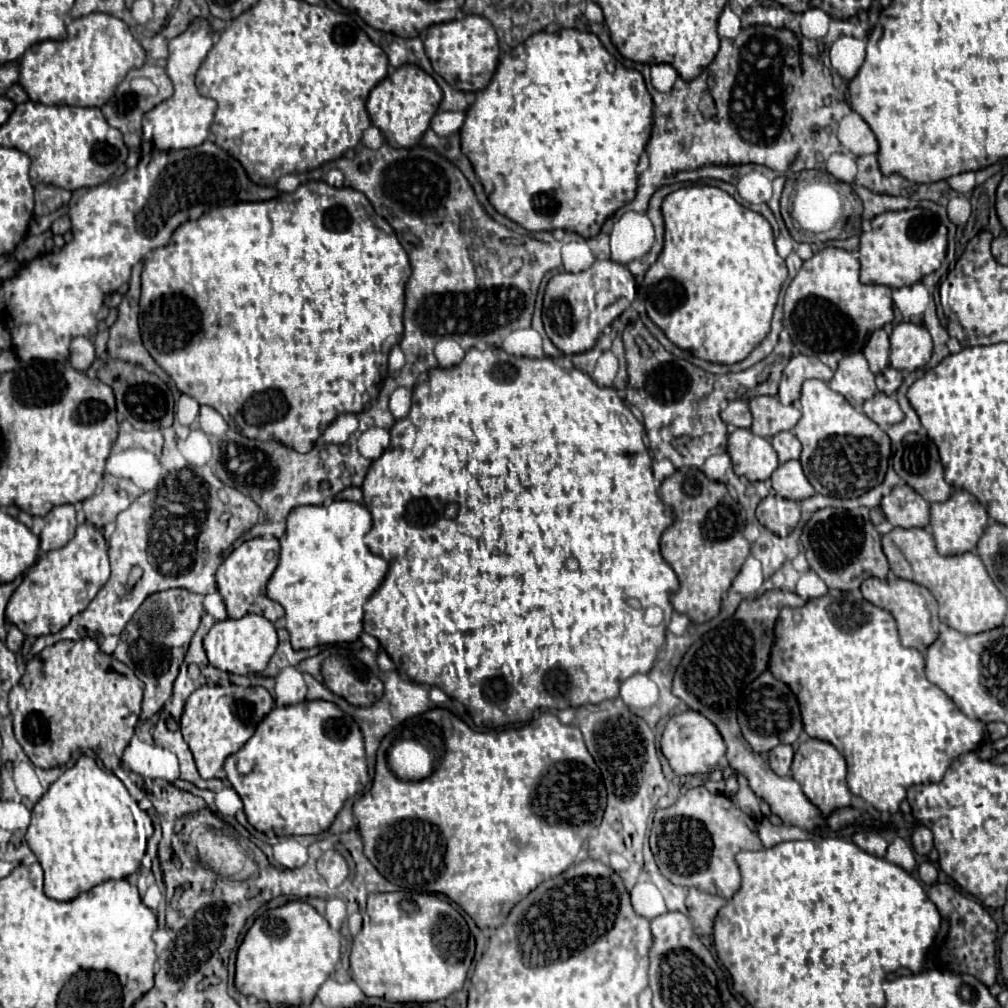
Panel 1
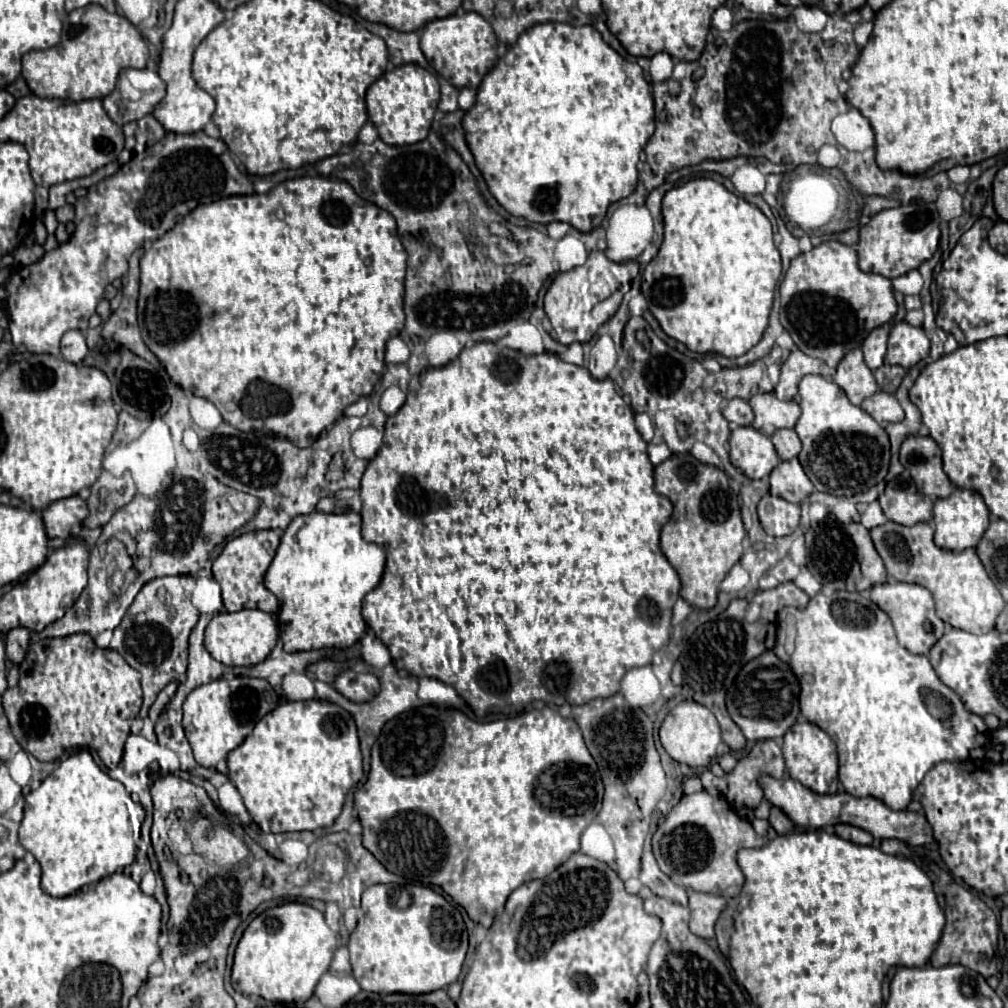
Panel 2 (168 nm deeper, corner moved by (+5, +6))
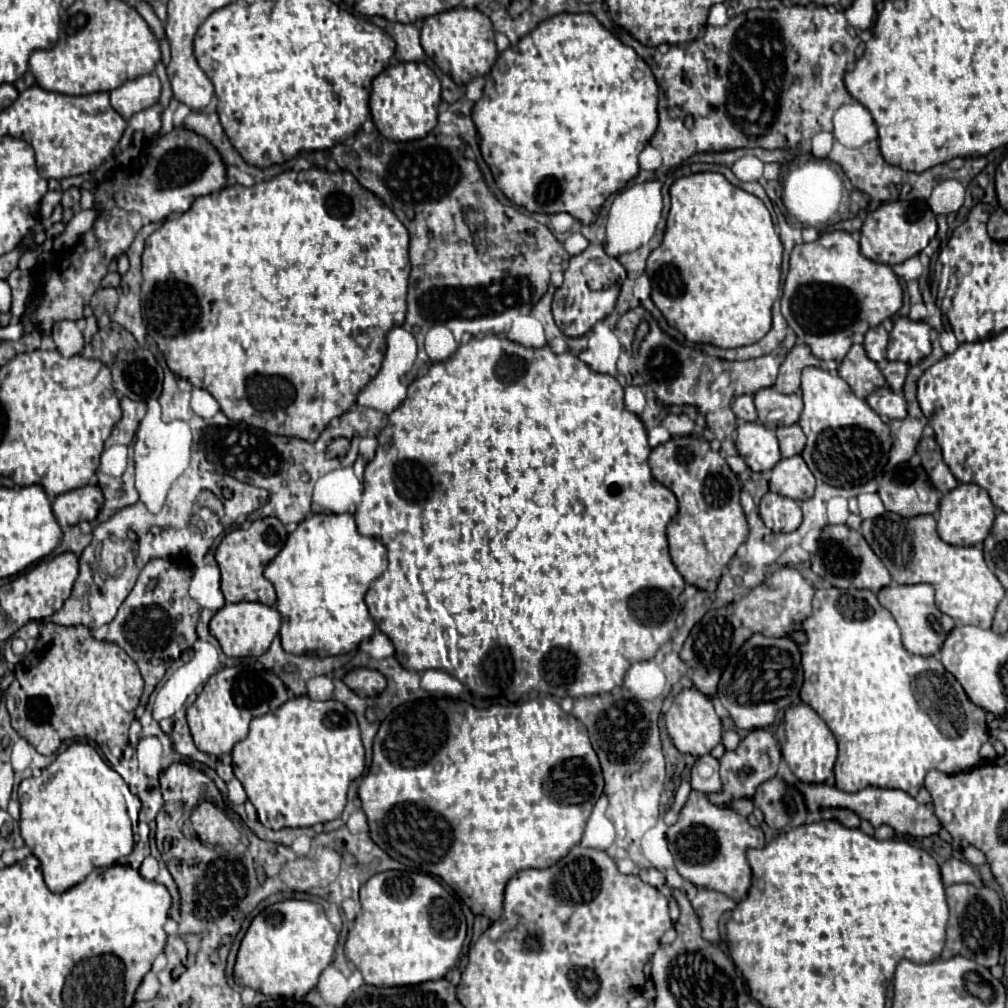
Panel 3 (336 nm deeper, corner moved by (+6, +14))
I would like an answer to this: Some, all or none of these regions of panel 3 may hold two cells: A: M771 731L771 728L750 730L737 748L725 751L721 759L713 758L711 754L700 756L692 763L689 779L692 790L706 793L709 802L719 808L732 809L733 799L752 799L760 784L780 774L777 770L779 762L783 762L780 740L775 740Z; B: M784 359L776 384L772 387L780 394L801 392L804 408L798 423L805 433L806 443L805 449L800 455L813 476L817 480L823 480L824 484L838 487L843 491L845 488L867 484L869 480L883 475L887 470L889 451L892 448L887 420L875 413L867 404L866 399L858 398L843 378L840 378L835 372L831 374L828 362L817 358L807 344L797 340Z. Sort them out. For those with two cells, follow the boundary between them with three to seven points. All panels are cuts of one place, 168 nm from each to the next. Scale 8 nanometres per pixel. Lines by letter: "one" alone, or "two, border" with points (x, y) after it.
A: two, border (719, 759), (721, 787), (718, 791), (707, 794)
B: two, border (827, 368), (813, 365), (805, 367), (801, 371), (800, 391)

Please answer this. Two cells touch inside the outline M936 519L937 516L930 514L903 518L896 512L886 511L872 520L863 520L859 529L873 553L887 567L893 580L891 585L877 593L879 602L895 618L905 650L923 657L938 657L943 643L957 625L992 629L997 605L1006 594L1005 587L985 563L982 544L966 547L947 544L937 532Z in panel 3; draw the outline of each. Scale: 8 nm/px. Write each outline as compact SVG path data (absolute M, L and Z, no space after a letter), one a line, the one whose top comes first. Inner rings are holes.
M886 511L872 520L863 520L859 531L873 553L889 570L889 575L891 575L894 584L929 584L933 586L934 601L937 608L953 618L957 625L973 625L983 629L992 629L997 605L1001 603L1006 594L1005 587L987 567L982 544L966 547L947 544L941 540L937 532L936 519L937 516L930 514L903 518L896 512Z
M929 584L891 585L877 593L879 602L891 612L900 629L902 644L910 654L938 657L949 633L957 627L953 618L941 612L934 601L934 589Z

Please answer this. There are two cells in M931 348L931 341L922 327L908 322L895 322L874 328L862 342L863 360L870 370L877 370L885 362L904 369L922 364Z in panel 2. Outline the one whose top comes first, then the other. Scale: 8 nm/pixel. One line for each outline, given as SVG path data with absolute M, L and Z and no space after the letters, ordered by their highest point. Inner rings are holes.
M895 322L889 326L889 338L885 361L904 369L922 364L931 348L931 341L922 327L908 322Z
M888 326L874 328L862 342L863 360L870 370L877 370L885 361L887 342L889 338Z

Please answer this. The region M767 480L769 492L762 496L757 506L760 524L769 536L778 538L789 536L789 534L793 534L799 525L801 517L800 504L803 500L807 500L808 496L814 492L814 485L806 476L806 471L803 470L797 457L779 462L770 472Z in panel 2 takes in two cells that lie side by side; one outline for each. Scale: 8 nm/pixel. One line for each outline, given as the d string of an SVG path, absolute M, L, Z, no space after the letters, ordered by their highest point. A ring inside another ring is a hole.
M797 457L779 462L767 480L769 494L798 505L807 500L815 490Z
M766 493L757 507L760 524L769 536L789 536L799 525L801 510L798 504Z

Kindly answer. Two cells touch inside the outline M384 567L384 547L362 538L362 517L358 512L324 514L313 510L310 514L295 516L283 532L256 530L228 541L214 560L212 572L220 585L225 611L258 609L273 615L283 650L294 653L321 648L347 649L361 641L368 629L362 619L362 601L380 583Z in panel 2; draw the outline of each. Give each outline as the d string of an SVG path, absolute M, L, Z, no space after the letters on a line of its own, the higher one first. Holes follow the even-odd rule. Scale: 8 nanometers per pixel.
M313 510L310 514L295 516L294 519L290 521L290 524L288 524L288 527L286 527L283 532L280 532L280 535L281 540L276 555L274 555L272 563L264 576L264 586L266 586L267 590L270 590L279 601L279 611L275 618L277 628L279 628L279 639L283 642L283 650L294 653L295 651L309 651L321 648L347 649L351 646L353 647L354 643L361 641L368 629L366 621L362 619L362 601L368 592L371 592L371 590L378 586L383 576L385 567L384 547L381 547L379 544L366 542L366 540L362 538L362 517L358 512L352 510L346 510L342 512L342 514L324 514L324 512Z
M267 529L246 532L226 543L212 566L214 578L222 591L221 598L225 611L232 613L244 609L258 609L274 617L277 615L279 601L264 586L264 576L276 555L280 540L281 535L278 530Z

